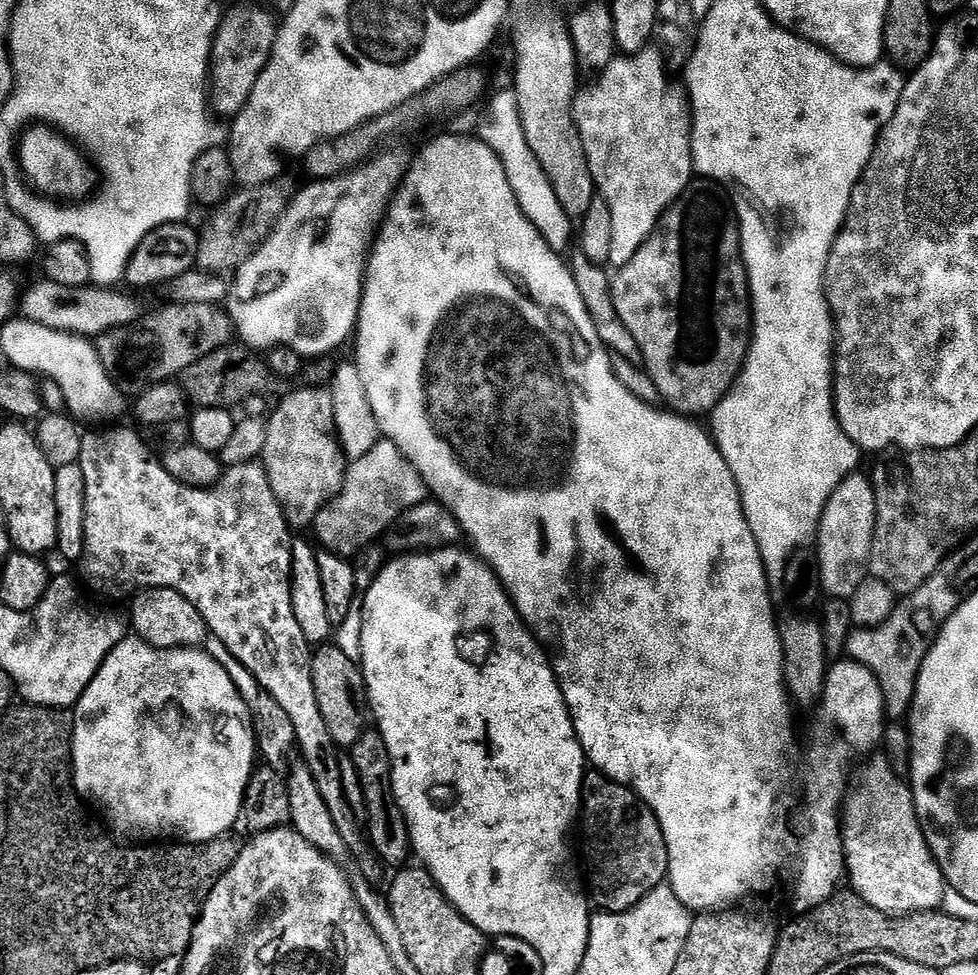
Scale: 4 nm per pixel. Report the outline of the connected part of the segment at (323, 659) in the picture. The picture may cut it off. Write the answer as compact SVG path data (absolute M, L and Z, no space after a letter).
M320 646L315 649L312 658L314 694L318 698L318 710L322 710L322 718L326 718L326 730L330 730L337 749L350 750L360 741L370 724L368 693L359 663L353 657L351 660L342 649L332 647Z

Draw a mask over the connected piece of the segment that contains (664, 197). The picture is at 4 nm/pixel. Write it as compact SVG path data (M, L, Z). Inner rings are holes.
M645 50L635 54L624 54L619 57L621 60L613 59L599 73L600 76L584 92L580 91L573 99L573 120L577 128L577 136L580 139L581 148L584 156L588 159L588 168L592 171L592 182L598 196L604 200L609 207L611 235L610 235L610 254L607 263L613 265L613 269L618 270L638 254L638 250L650 238L650 234L656 231L660 220L664 217L664 211L671 206L673 202L679 200L685 195L688 184L688 172L692 168L692 118L690 115L690 104L686 99L685 93L676 88L668 88L668 80L664 77L664 64L660 61L660 56L651 50Z

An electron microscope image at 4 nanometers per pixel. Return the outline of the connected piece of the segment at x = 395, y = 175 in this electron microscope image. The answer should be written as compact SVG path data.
M377 151L343 176L309 183L309 188L293 195L274 229L261 241L253 255L235 270L226 311L241 345L249 344L244 345L249 349L288 348L303 358L309 358L324 356L342 347L347 340L349 343L360 313L368 254L406 171L406 156L404 160L400 152L384 151Z

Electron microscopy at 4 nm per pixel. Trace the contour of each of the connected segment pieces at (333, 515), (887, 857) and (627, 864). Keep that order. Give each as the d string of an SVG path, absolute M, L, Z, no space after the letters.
M381 438L365 456L347 465L340 492L316 515L314 533L320 539L319 547L337 556L355 557L355 552L362 551L381 535L380 540L403 512L418 507L424 496L426 485L416 473L416 467L402 455L398 446Z
M887 759L872 760L864 768L864 773L860 776L861 784L856 789L851 789L850 795L844 801L842 812L842 847L844 849L844 867L846 869L847 879L850 881L851 891L857 896L863 898L872 908L877 908L879 912L885 914L896 914L892 912L900 912L899 914L915 914L918 912L931 912L939 909L944 903L944 892L946 889L946 881L944 879L944 871L940 869L940 865L936 863L932 849L928 846L928 839L924 836L924 830L920 823L920 819L916 816L916 803L912 797L911 787L901 777L897 776L892 770L891 763Z
M592 774L587 777L582 797L582 828L588 835L588 888L590 900L597 909L608 914L628 912L642 898L665 883L668 874L668 851L656 816L630 788L615 782L606 782L605 777Z

